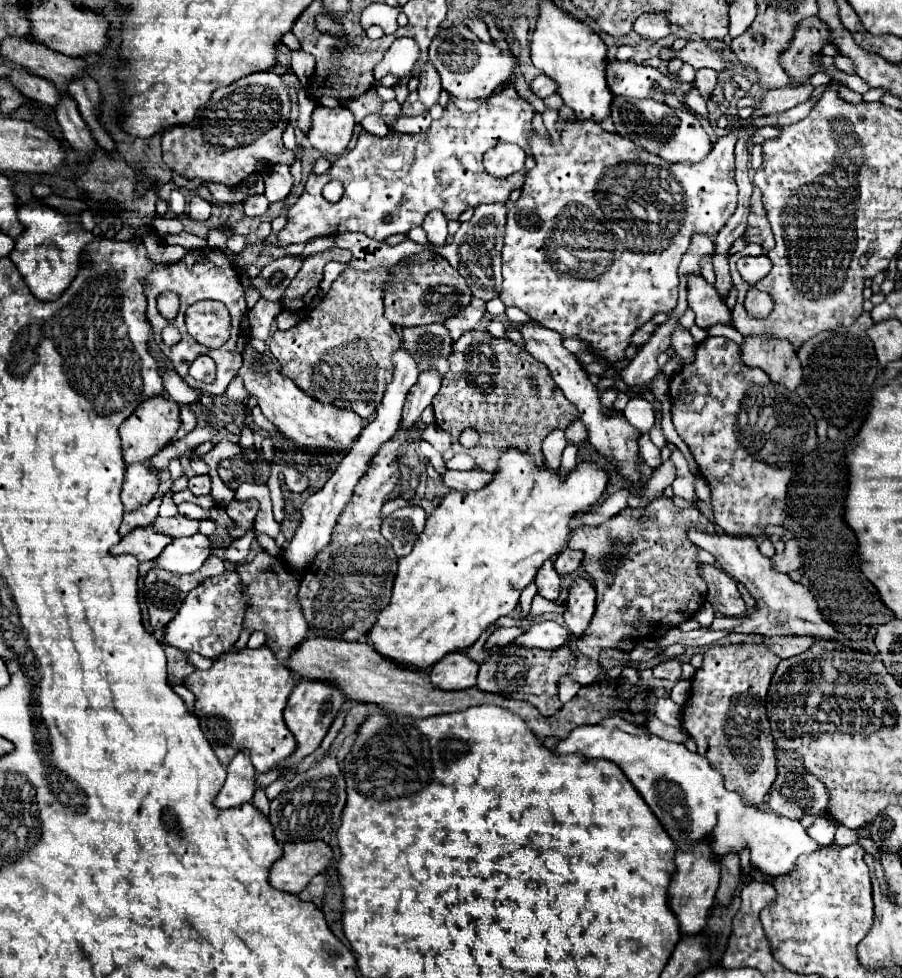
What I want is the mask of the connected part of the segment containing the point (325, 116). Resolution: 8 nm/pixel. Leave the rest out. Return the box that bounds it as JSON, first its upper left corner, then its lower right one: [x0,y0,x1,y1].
[308,106,354,158]

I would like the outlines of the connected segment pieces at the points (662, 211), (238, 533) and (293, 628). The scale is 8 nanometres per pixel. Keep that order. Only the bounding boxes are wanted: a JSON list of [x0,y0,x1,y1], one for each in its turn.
[[500,120,738,364],[226,498,258,538],[236,552,308,660]]

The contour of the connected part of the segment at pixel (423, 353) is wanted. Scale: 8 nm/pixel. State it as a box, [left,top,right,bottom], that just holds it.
[402,324,452,376]

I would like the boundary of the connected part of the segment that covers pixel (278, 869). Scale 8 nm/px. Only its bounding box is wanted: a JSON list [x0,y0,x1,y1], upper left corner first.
[268,840,332,892]

